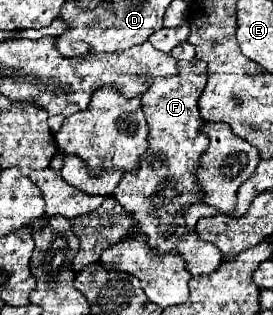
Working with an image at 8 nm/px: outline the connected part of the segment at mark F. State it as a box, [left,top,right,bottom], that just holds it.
[114,59,222,275]

